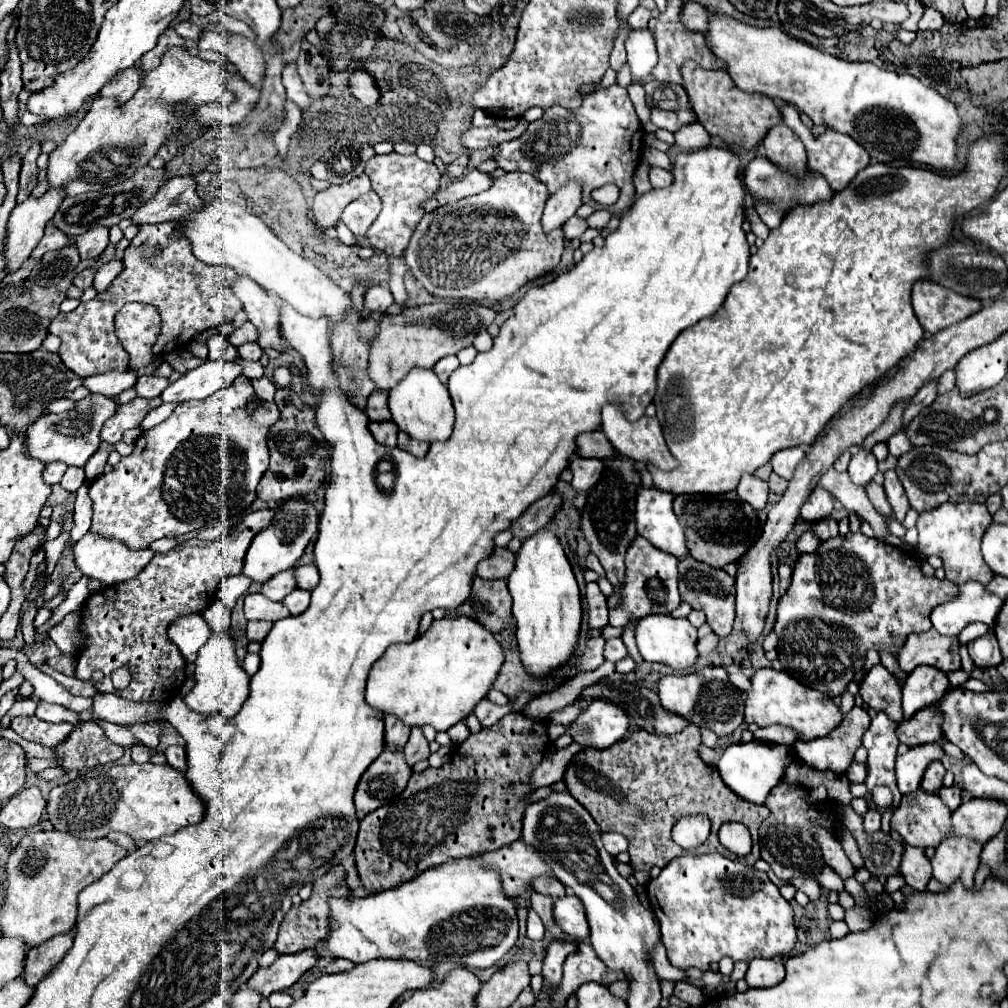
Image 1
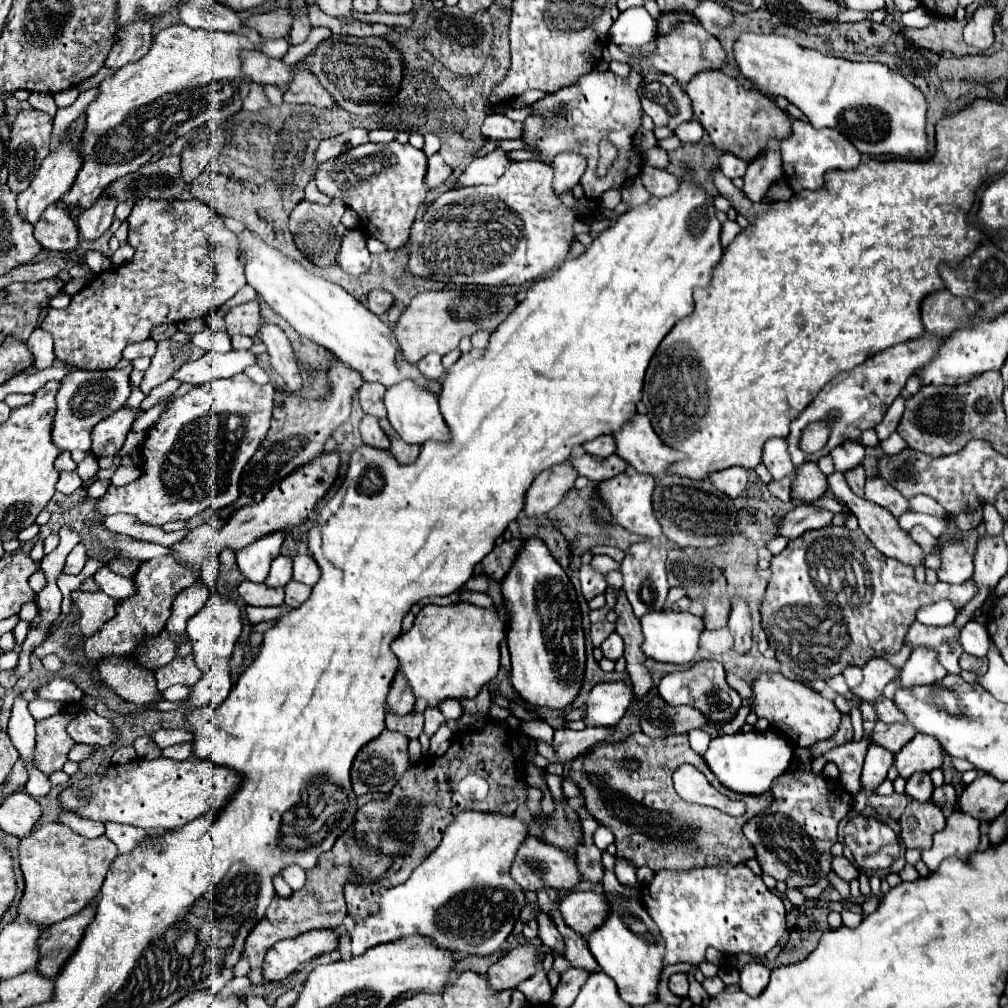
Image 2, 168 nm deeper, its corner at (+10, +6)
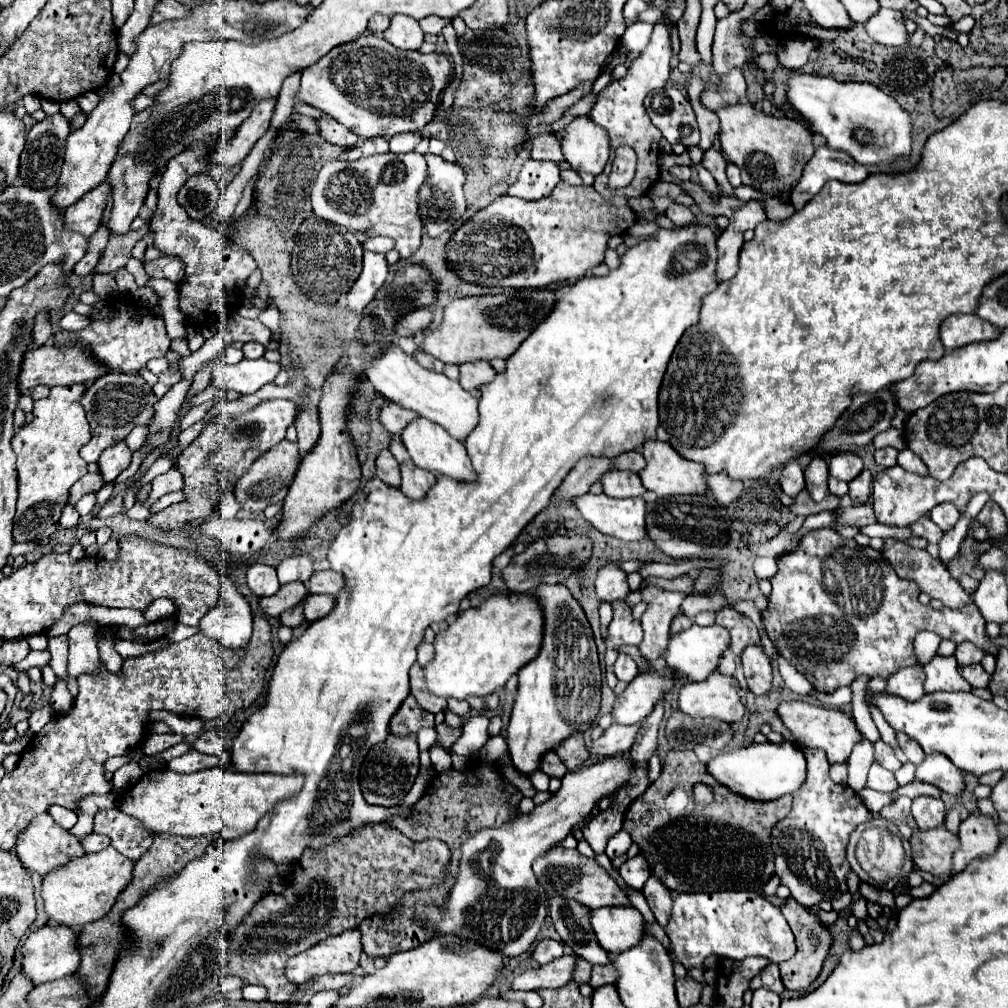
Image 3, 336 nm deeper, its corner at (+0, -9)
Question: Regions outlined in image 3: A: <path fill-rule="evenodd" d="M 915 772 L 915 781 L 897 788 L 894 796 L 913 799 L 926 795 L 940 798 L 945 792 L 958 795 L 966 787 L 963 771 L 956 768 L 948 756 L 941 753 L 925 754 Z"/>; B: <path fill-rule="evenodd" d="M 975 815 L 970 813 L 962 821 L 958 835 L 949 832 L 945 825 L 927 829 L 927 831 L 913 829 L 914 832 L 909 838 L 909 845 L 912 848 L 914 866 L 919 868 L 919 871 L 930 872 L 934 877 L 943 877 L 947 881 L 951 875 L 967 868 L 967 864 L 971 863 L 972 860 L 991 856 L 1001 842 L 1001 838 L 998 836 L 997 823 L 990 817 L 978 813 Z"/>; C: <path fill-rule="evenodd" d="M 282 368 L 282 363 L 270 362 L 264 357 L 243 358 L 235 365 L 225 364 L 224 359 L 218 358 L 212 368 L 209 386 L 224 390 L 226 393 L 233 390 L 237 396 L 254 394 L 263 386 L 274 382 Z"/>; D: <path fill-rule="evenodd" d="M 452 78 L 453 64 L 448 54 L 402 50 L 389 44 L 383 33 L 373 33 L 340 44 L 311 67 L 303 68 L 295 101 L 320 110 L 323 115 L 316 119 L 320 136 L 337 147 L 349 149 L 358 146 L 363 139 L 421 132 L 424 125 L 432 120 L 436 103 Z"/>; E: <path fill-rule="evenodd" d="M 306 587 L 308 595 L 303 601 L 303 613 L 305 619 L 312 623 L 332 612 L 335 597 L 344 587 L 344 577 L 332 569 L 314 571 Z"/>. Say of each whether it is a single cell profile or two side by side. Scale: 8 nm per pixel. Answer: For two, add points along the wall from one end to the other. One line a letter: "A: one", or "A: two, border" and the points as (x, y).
A: two, border (915, 781), (932, 783), (943, 792)
B: two, border (958, 835), (959, 846), (953, 852), (951, 870), (942, 876)
C: one
D: two, border (323, 113), (327, 113), (337, 119), (360, 139)
E: two, border (308, 594), (327, 593), (335, 596)

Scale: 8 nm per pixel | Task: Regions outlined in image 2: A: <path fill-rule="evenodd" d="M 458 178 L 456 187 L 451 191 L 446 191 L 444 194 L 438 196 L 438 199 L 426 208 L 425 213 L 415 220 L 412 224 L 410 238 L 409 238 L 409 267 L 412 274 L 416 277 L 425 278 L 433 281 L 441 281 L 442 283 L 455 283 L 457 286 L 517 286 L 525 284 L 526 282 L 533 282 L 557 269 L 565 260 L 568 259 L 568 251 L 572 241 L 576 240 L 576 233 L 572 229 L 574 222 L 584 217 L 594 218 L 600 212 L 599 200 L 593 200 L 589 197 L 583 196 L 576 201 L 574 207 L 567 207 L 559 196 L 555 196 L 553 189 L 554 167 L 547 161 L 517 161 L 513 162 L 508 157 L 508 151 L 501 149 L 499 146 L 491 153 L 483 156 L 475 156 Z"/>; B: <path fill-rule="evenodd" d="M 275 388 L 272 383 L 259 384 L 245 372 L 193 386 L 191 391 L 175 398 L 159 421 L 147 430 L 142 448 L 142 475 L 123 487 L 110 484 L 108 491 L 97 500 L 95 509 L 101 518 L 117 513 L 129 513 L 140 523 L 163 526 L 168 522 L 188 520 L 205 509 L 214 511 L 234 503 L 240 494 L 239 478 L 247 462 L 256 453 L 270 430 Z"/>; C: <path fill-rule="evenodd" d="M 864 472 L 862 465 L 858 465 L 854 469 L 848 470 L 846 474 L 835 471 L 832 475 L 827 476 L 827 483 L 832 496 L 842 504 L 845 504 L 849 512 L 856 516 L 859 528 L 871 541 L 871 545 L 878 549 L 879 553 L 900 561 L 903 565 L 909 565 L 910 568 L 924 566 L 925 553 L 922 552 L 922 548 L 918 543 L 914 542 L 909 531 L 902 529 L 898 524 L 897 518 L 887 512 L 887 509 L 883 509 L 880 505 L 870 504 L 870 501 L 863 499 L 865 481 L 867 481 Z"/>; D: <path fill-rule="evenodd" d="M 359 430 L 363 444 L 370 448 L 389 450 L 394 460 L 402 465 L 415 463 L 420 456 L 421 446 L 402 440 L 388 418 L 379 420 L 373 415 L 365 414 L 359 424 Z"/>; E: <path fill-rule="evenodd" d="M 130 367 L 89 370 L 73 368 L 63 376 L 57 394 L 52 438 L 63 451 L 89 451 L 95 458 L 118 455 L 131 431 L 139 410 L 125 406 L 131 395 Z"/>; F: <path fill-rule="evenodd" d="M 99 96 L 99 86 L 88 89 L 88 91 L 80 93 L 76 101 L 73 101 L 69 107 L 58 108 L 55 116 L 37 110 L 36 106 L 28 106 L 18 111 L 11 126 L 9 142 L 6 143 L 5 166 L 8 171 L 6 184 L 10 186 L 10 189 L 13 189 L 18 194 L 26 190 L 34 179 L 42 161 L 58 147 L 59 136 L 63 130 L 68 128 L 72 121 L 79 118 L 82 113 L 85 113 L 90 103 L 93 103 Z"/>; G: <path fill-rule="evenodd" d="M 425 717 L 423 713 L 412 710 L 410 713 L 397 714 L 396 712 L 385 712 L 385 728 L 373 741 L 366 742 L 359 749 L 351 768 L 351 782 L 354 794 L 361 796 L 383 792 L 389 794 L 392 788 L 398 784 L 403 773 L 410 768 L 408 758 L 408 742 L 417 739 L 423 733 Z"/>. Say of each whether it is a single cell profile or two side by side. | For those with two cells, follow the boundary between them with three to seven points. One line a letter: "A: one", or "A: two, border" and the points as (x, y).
A: two, border (512, 161), (503, 174), (492, 183), (470, 187), (456, 187)
B: one
C: two, border (844, 474), (845, 483), (862, 497)
D: two, border (379, 420), (379, 427), (389, 441), (389, 449)
E: two, border (124, 406), (112, 412), (92, 429), (90, 434), (90, 452)
F: two, border (54, 116), (48, 147), (51, 151)
G: two, border (384, 728), (402, 732), (409, 739)

